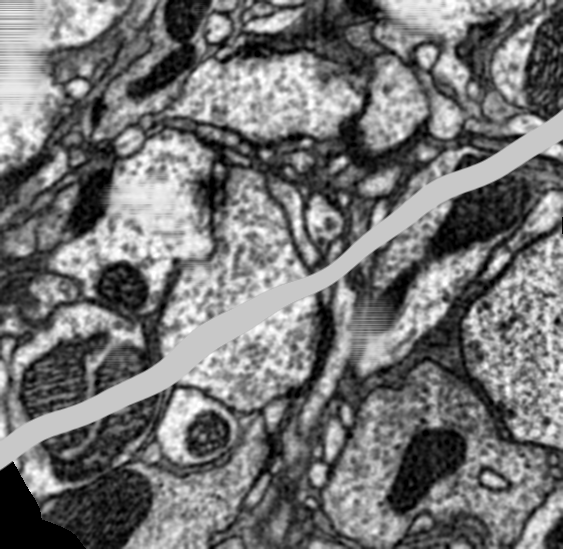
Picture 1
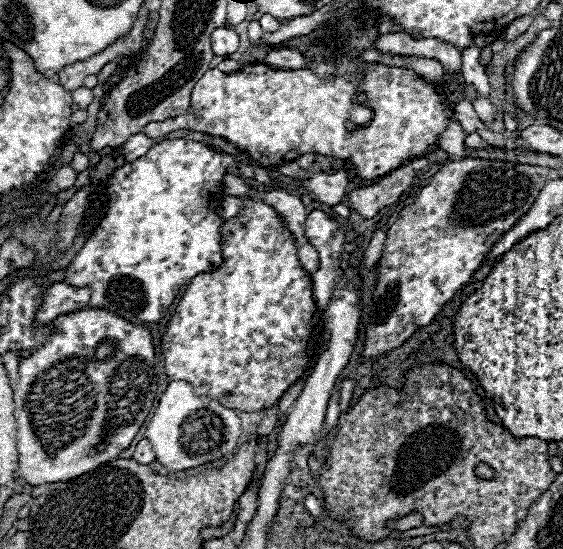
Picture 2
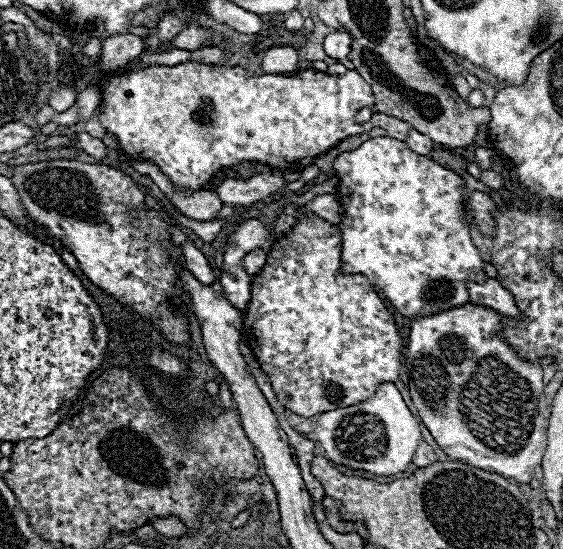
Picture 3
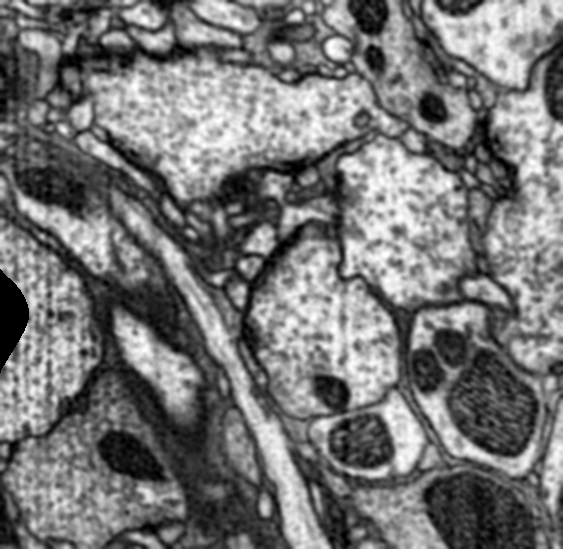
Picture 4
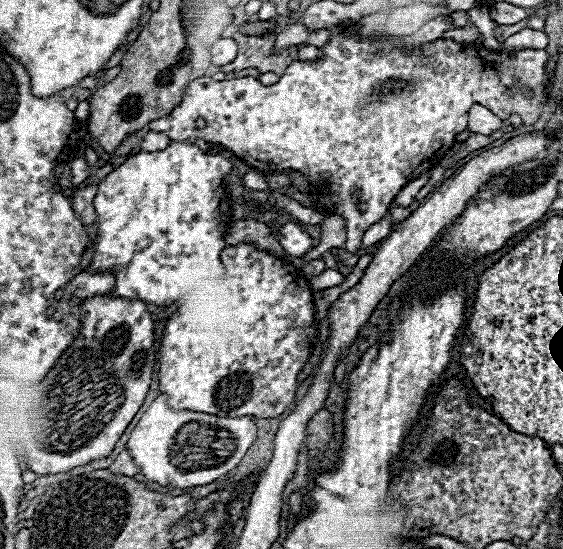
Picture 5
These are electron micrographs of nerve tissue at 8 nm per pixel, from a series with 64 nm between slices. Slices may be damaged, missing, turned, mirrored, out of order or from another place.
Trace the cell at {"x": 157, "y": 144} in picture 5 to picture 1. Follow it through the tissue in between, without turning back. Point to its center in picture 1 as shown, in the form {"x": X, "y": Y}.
{"x": 133, "y": 139}

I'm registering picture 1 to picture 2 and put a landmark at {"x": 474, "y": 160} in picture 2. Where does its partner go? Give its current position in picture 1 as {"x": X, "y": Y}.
{"x": 469, "y": 150}

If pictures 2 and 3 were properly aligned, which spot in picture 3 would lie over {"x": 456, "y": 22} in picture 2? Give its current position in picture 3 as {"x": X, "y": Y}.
{"x": 106, "y": 22}

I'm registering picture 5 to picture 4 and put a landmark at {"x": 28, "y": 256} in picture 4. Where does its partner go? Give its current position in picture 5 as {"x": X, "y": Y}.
{"x": 534, "y": 256}

